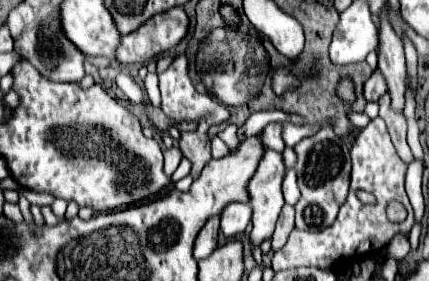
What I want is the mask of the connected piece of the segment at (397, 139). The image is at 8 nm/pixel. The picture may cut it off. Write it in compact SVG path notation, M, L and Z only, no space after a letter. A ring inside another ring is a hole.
M383 94L383 96L379 98L379 106L381 106L379 116L385 120L385 124L387 124L387 128L389 128L389 134L391 134L391 140L393 140L395 148L397 148L397 154L401 156L403 162L409 164L409 162L413 160L413 154L411 154L409 144L407 144L407 140L405 140L405 134L407 134L405 114L391 108L391 98L389 98L389 94Z

